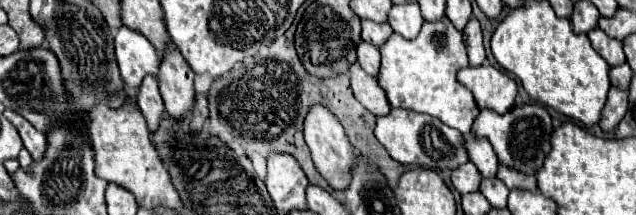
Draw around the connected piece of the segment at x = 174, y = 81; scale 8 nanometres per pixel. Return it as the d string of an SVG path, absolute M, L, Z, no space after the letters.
M169 42L161 52L161 66L159 66L159 90L165 102L165 110L171 118L185 118L195 100L193 88L193 72L189 64L183 60L179 48Z

